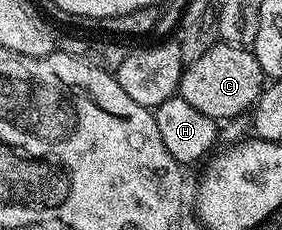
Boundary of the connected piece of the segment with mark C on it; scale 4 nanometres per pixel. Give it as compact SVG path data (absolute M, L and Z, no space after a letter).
M216 43L198 60L186 64L185 70L181 72L177 93L187 99L191 107L203 111L203 115L224 123L248 114L261 97L261 91L266 84L265 72L263 67L259 67L259 59L255 59L252 48Z

